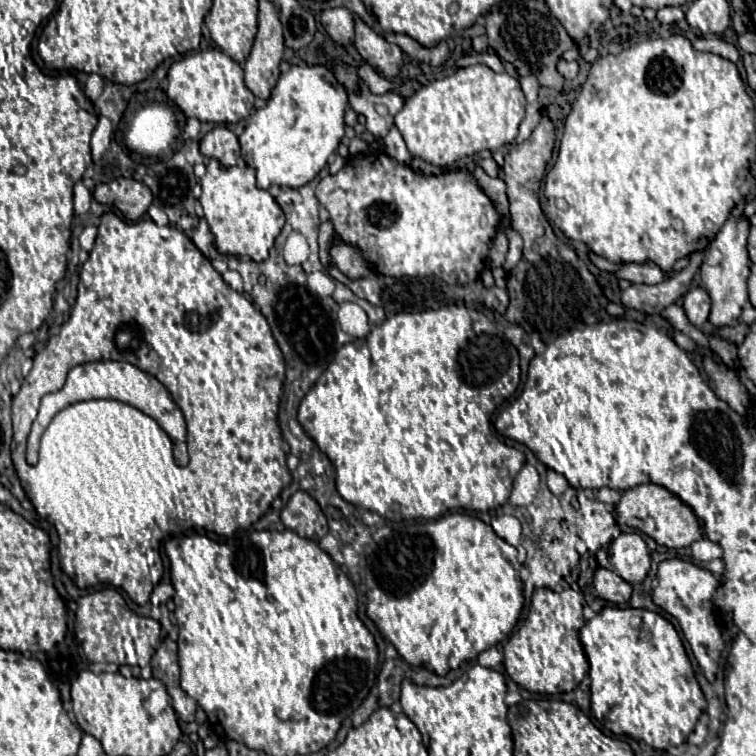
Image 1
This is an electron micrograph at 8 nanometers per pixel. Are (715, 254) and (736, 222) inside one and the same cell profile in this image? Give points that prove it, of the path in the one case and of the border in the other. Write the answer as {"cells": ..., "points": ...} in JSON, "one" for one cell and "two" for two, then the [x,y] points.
{"cells":"one","points":[[712,251]]}

